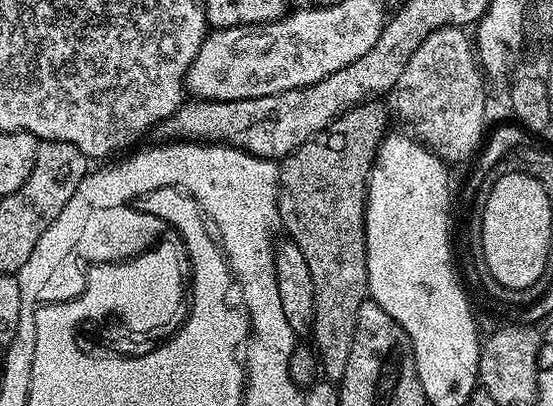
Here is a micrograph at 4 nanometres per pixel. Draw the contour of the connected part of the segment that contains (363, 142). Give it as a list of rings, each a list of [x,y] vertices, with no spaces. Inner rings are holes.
[[[365,102],[342,113],[329,128],[314,134],[278,164],[280,223],[283,231],[288,231],[287,239],[302,250],[302,258],[310,266],[316,319],[310,340],[323,379],[334,385],[346,374],[354,326],[358,326],[358,306],[369,299],[364,203],[368,201],[368,179],[376,151],[389,131],[388,120],[390,112],[383,103]]]

